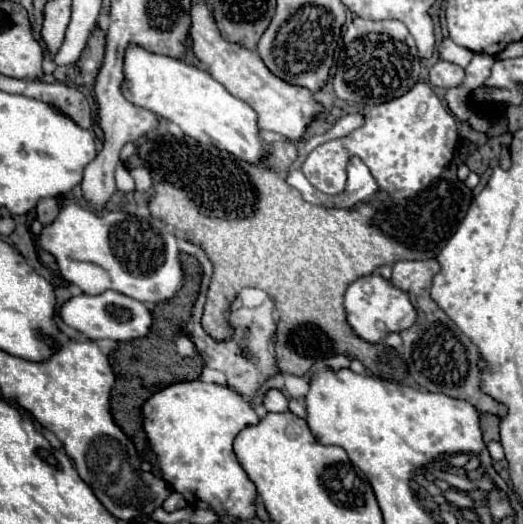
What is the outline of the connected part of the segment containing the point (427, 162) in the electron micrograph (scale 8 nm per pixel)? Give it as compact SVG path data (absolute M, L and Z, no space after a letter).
M422 81L402 97L366 111L364 123L348 137L316 147L302 163L302 171L316 189L336 195L345 189L349 159L358 155L368 165L382 193L394 199L404 199L416 195L440 177L444 167L452 161L456 141L458 129L454 117L446 111L430 85Z

